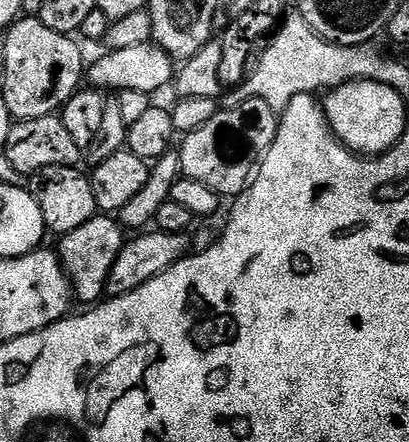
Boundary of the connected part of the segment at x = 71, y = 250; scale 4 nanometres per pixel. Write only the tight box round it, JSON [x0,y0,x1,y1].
[60,212,127,304]

